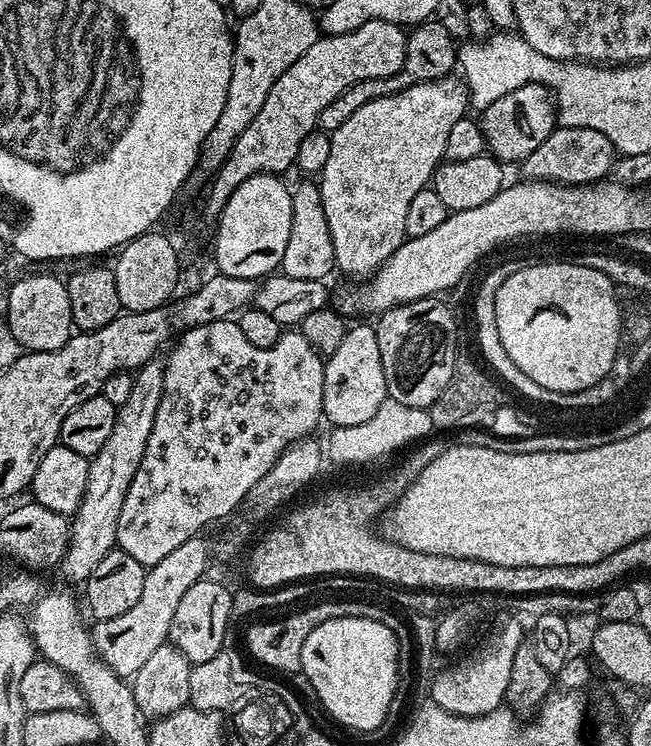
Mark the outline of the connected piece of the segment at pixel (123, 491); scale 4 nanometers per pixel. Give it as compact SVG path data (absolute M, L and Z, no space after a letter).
M154 359L137 369L133 375L130 395L117 409L114 429L102 450L89 461L86 492L79 504L79 510L72 518L73 533L77 533L82 539L73 539L69 543L67 554L58 566L59 572L61 571L70 582L85 583L97 568L98 562L110 552L106 548L110 546L108 542L116 541L122 504L129 492L130 482L133 481L134 474L145 456L146 442L149 441L154 417L158 412L158 403L161 402L165 386L164 365L163 361Z

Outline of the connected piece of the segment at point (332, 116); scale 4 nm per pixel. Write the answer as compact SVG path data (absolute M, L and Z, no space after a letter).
M435 18L425 20L423 24L417 24L407 33L408 45L406 46L406 58L404 65L392 76L383 76L377 80L363 80L354 86L350 86L322 114L318 114L317 129L326 133L333 133L354 114L354 110L359 110L361 106L366 106L366 102L374 102L383 96L392 96L395 92L406 90L415 84L440 80L443 76L449 75L458 64L458 44L453 36L447 32L446 27L442 26Z

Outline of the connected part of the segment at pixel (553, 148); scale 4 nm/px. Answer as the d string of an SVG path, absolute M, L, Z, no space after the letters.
M557 126L522 162L524 176L529 180L547 180L554 184L566 184L579 186L581 184L593 185L603 181L611 173L614 163L614 149L612 143L604 134L598 134L598 130L586 130L585 128L562 128Z

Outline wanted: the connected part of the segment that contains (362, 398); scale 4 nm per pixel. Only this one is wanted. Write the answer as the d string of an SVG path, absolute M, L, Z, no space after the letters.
M360 322L357 328L349 327L339 343L338 350L324 363L324 414L329 425L345 428L368 421L388 398L386 374L382 374L382 354L378 354L378 338L375 327Z

